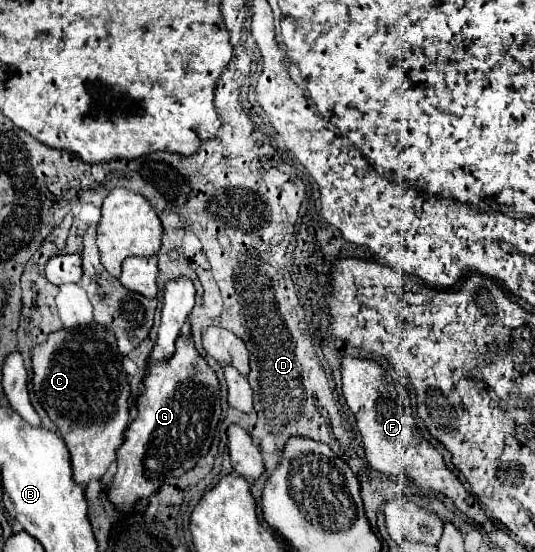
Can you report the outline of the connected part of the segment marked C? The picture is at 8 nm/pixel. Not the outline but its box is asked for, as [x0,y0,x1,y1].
[32,326,130,486]

